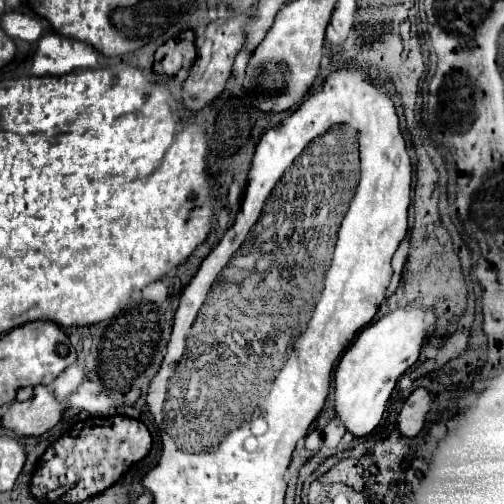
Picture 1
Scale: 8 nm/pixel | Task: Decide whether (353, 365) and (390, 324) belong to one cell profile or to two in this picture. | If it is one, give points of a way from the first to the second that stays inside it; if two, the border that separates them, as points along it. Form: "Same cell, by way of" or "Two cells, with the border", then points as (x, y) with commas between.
Same cell, by way of (361, 366)

